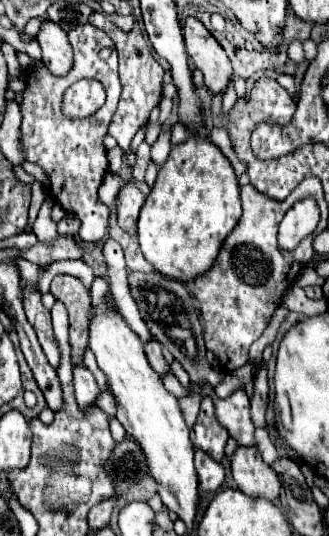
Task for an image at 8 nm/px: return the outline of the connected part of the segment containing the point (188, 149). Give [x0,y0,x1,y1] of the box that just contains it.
[138,134,240,282]

